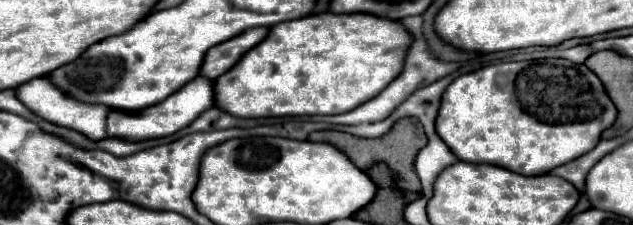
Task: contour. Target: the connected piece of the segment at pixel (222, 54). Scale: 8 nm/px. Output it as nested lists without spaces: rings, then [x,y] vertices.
[[[253,28],[219,46],[213,46],[207,52],[205,64],[201,68],[201,76],[213,78],[213,80],[219,78],[229,68],[233,68],[245,52],[249,52],[253,46],[257,46],[257,42],[261,42],[267,34],[269,34],[269,28]]]

